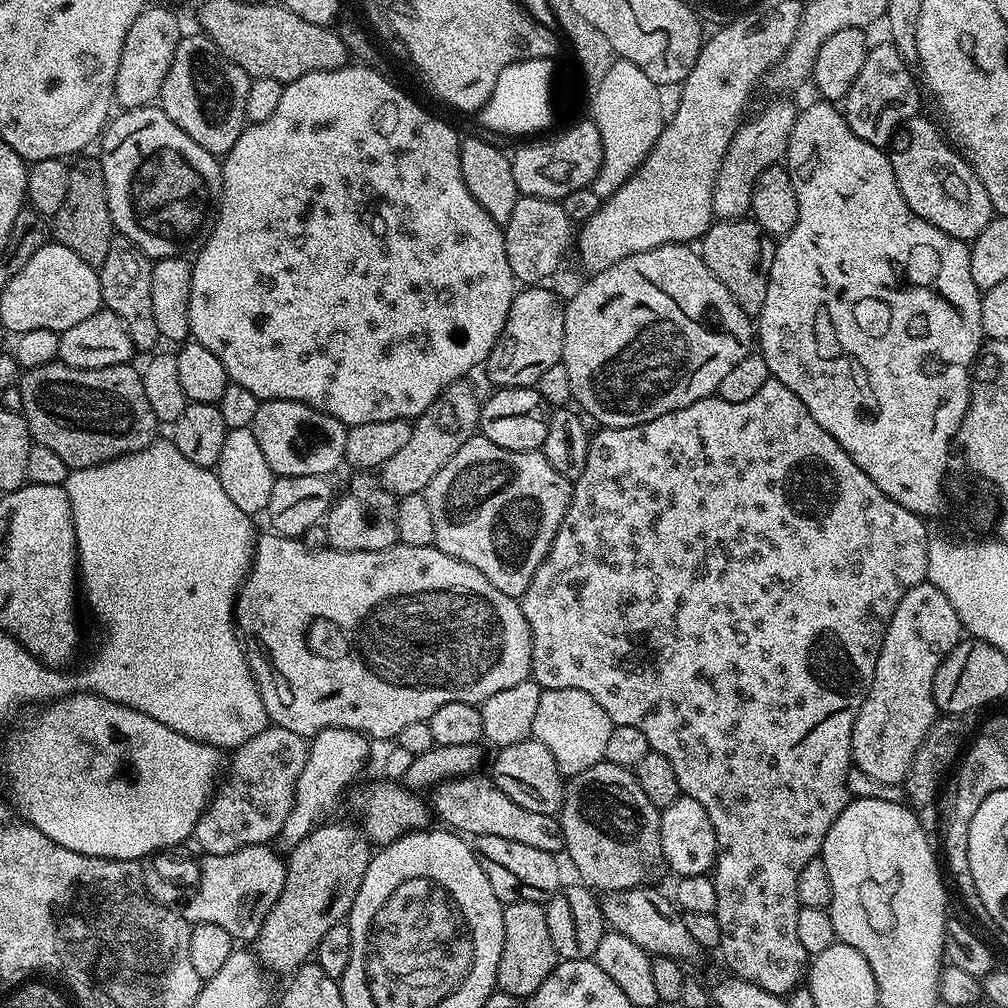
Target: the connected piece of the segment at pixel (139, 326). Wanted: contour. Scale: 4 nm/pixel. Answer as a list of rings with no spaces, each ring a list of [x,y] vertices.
[[[113,235],[110,250],[106,253],[106,262],[98,269],[100,289],[104,299],[103,307],[122,318],[126,334],[130,334],[133,349],[151,353],[161,343],[158,334],[158,321],[154,318],[154,301],[150,291],[153,261],[142,250],[138,250],[125,236]]]

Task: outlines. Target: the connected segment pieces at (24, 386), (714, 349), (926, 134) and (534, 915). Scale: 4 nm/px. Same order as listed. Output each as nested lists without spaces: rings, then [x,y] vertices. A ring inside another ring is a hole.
[[[53,362],[46,366],[38,366],[37,368],[27,369],[21,375],[18,381],[18,387],[22,394],[22,406],[20,412],[28,422],[28,429],[32,435],[33,441],[42,446],[46,446],[49,450],[54,450],[54,454],[58,454],[58,458],[62,458],[62,462],[66,462],[66,466],[71,470],[74,468],[89,468],[90,466],[98,466],[107,460],[113,460],[119,456],[125,456],[131,452],[138,450],[146,450],[146,446],[150,446],[152,441],[157,439],[158,421],[154,414],[154,409],[150,407],[150,401],[146,399],[146,386],[144,385],[144,377],[139,367],[132,368],[131,363],[119,364],[118,366],[106,366],[105,368],[71,368],[59,362]]]
[[[663,244],[654,250],[646,250],[638,254],[630,254],[614,266],[587,277],[588,281],[567,301],[564,309],[564,354],[562,363],[566,366],[566,374],[570,374],[570,390],[573,401],[586,414],[594,414],[598,422],[605,428],[629,428],[650,422],[662,414],[670,414],[674,410],[682,410],[702,398],[713,395],[717,386],[726,378],[726,373],[742,358],[746,358],[754,348],[754,324],[748,315],[734,302],[730,290],[714,278],[714,274],[706,266],[699,254],[686,244]]]
[[[923,114],[912,116],[900,125],[891,141],[887,149],[888,161],[894,170],[898,190],[902,198],[906,198],[906,206],[910,206],[918,218],[954,238],[971,242],[994,218],[990,194],[986,194],[986,186],[982,186],[971,164],[941,132]]]
[[[514,902],[504,905],[502,914],[502,958],[498,958],[496,988],[511,996],[529,996],[546,982],[557,966],[558,957],[554,942],[550,942],[550,930],[546,927],[546,907],[534,902]]]

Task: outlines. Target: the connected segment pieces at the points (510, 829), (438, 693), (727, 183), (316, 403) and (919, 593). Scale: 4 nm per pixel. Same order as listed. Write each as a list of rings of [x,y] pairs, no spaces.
[[[471,774],[443,780],[431,789],[430,808],[440,815],[441,825],[447,826],[457,834],[469,837],[494,834],[494,838],[510,838],[510,842],[523,842],[525,846],[534,846],[534,850],[546,850],[556,854],[563,849],[564,837],[560,835],[560,822],[550,814],[534,814],[526,806],[506,798],[502,790],[487,775]]]
[[[261,535],[254,545],[252,566],[236,596],[234,619],[237,629],[245,637],[256,636],[261,650],[268,655],[273,670],[288,683],[288,700],[268,698],[264,702],[268,719],[275,727],[285,728],[305,738],[314,737],[327,728],[349,728],[361,732],[373,741],[392,742],[398,734],[402,734],[403,728],[414,722],[428,721],[434,710],[438,710],[438,706],[446,706],[446,702],[466,702],[479,706],[486,698],[490,698],[490,694],[498,694],[498,690],[506,690],[509,686],[518,686],[518,682],[531,677],[532,635],[517,597],[502,594],[502,590],[498,590],[498,586],[478,574],[474,566],[466,566],[466,562],[450,558],[450,554],[442,554],[442,550],[434,546],[427,548],[397,542],[392,547],[377,552],[339,552],[336,548],[327,546],[307,548],[303,544],[305,541],[300,538],[267,535]]]
[[[776,98],[773,104],[768,104],[756,117],[745,119],[732,136],[730,146],[722,158],[722,166],[718,166],[718,178],[714,178],[714,194],[712,195],[712,215],[721,220],[739,220],[747,217],[752,210],[752,199],[758,178],[770,166],[780,164],[788,155],[790,134],[794,134],[794,122],[798,115],[797,105],[792,105],[788,98]]]
[[[345,66],[345,67],[342,67],[342,68],[339,68],[339,69],[338,69],[338,70],[318,70],[318,71],[317,71],[317,72],[315,72],[315,73],[314,73],[314,74],[302,74],[302,78],[298,78],[298,79],[297,79],[297,80],[295,80],[295,81],[294,81],[294,82],[290,82],[290,83],[289,83],[289,84],[286,84],[286,85],[285,85],[285,86],[284,86],[284,89],[283,89],[283,90],[282,90],[282,98],[281,98],[281,100],[280,100],[280,101],[278,101],[278,106],[277,106],[277,107],[276,107],[276,109],[275,109],[275,110],[274,110],[274,114],[270,114],[270,118],[266,118],[266,122],[258,122],[258,123],[257,123],[257,124],[248,124],[248,125],[247,125],[247,127],[245,127],[245,129],[244,129],[244,133],[243,133],[243,134],[242,134],[242,135],[240,135],[240,137],[239,137],[239,138],[238,138],[238,142],[234,142],[234,146],[233,146],[233,147],[232,147],[232,148],[231,148],[231,150],[230,150],[230,151],[229,151],[229,152],[227,152],[227,153],[226,153],[226,154],[225,154],[225,155],[224,155],[224,157],[222,157],[222,167],[221,167],[221,170],[220,170],[220,177],[221,177],[221,178],[222,178],[222,186],[221,186],[221,187],[220,187],[220,207],[219,207],[219,209],[218,209],[218,211],[217,211],[217,214],[216,214],[216,224],[215,224],[215,226],[214,226],[214,227],[213,227],[213,228],[212,228],[212,232],[211,232],[211,234],[210,234],[210,235],[208,235],[208,237],[207,237],[207,238],[206,238],[206,242],[205,242],[205,243],[204,243],[204,244],[203,244],[203,245],[202,245],[202,246],[201,246],[201,247],[200,247],[200,251],[199,251],[199,252],[197,252],[197,253],[195,253],[195,256],[194,256],[194,259],[193,259],[193,260],[192,260],[192,281],[191,281],[191,282],[190,282],[190,314],[189,314],[189,315],[188,315],[188,317],[189,317],[189,318],[190,318],[190,336],[191,336],[191,339],[192,339],[192,340],[193,340],[193,341],[195,341],[195,343],[198,343],[198,344],[201,344],[201,345],[202,345],[202,346],[206,346],[206,350],[210,350],[210,354],[214,354],[214,358],[218,358],[218,362],[222,362],[222,366],[223,366],[223,367],[224,367],[224,369],[225,369],[225,370],[226,370],[226,374],[227,374],[227,375],[228,375],[228,379],[229,379],[229,381],[231,381],[231,383],[233,383],[233,384],[237,384],[237,385],[238,385],[238,386],[246,386],[246,390],[250,390],[250,394],[254,394],[254,395],[255,395],[255,396],[257,396],[257,397],[258,397],[258,398],[259,398],[259,399],[260,399],[260,400],[261,400],[261,401],[262,401],[262,402],[263,402],[263,401],[265,401],[265,400],[293,400],[293,401],[294,401],[294,402],[302,402],[302,403],[303,403],[303,404],[309,404],[309,405],[310,405],[310,406],[311,406],[311,408],[317,408],[317,409],[318,409],[318,410],[319,410],[319,411],[320,411],[320,412],[325,412],[325,413],[326,413],[326,414],[330,414],[330,415],[331,415],[331,416],[333,416],[333,417],[334,417],[334,418],[338,418],[338,419],[339,419],[339,420],[340,420],[340,421],[342,421],[342,422],[343,422],[343,423],[344,423],[344,425],[345,425],[345,426],[351,426],[351,425],[353,425],[353,424],[361,424],[361,423],[362,423],[362,422],[390,422],[390,421],[391,421],[391,420],[407,420],[407,421],[409,421],[409,422],[412,422],[412,421],[415,421],[415,419],[416,419],[416,417],[417,417],[417,416],[421,416],[421,415],[422,415],[422,413],[423,413],[423,412],[424,412],[424,411],[426,411],[426,409],[427,409],[427,408],[429,408],[429,406],[431,406],[431,404],[432,404],[432,403],[434,403],[434,401],[435,401],[435,400],[436,400],[436,399],[437,399],[437,398],[438,398],[438,397],[439,397],[439,396],[441,396],[441,394],[442,394],[442,393],[443,393],[443,392],[445,392],[445,391],[446,391],[446,390],[447,390],[447,388],[448,388],[448,387],[449,387],[449,386],[450,386],[450,385],[452,385],[452,384],[455,384],[455,383],[456,383],[456,381],[457,381],[457,380],[463,380],[463,379],[465,379],[465,377],[467,377],[467,376],[468,376],[468,375],[469,375],[469,374],[468,374],[468,373],[467,373],[467,372],[472,372],[472,371],[474,371],[474,370],[475,370],[475,368],[476,368],[476,367],[478,367],[478,366],[479,366],[479,364],[480,364],[480,367],[481,367],[481,365],[483,365],[483,364],[484,364],[484,363],[485,363],[485,361],[487,361],[487,358],[488,358],[488,355],[489,355],[489,354],[490,354],[490,350],[494,350],[494,342],[498,342],[498,338],[499,338],[499,337],[500,337],[500,335],[501,335],[501,334],[502,334],[502,326],[506,326],[506,318],[507,318],[507,317],[508,317],[508,315],[509,315],[509,314],[510,314],[510,302],[511,302],[511,301],[512,301],[512,300],[513,300],[513,299],[514,299],[514,297],[516,297],[516,294],[517,294],[517,291],[518,291],[518,281],[517,281],[517,279],[516,279],[516,277],[515,277],[515,276],[513,276],[513,275],[512,275],[512,271],[511,271],[511,270],[510,270],[510,262],[509,262],[509,261],[508,261],[508,260],[507,260],[507,259],[506,259],[506,242],[505,242],[505,241],[504,241],[504,230],[503,230],[503,227],[501,227],[501,225],[499,225],[499,224],[496,224],[496,223],[495,223],[495,222],[494,222],[494,218],[490,218],[490,214],[486,214],[486,210],[482,210],[482,206],[478,206],[478,202],[474,202],[474,194],[470,194],[470,190],[466,190],[466,182],[465,182],[465,181],[464,181],[464,179],[463,179],[463,178],[462,178],[462,166],[461,166],[461,165],[460,165],[460,142],[461,142],[461,137],[460,137],[460,136],[459,136],[459,135],[457,135],[457,136],[456,136],[456,132],[455,132],[455,130],[454,130],[454,129],[452,129],[452,128],[451,128],[451,126],[450,126],[450,125],[448,125],[448,124],[447,124],[447,122],[446,122],[446,121],[444,121],[444,120],[439,120],[439,118],[438,118],[438,117],[436,117],[436,116],[435,116],[435,114],[434,114],[434,113],[432,113],[432,112],[427,112],[427,110],[426,110],[426,109],[424,109],[424,108],[423,108],[423,106],[422,106],[422,105],[420,105],[420,104],[415,104],[415,102],[414,102],[414,101],[412,101],[412,100],[411,100],[411,98],[410,98],[410,97],[408,97],[408,96],[407,96],[407,94],[406,94],[406,93],[404,93],[404,92],[403,92],[403,90],[402,90],[402,89],[400,89],[400,88],[395,88],[395,86],[394,86],[394,85],[392,85],[392,84],[391,84],[391,82],[390,82],[390,81],[388,81],[388,80],[387,80],[387,79],[389,79],[389,77],[388,77],[388,76],[387,76],[387,75],[385,75],[385,73],[382,73],[382,72],[376,72],[376,71],[375,71],[375,70],[374,70],[374,69],[370,69],[370,68],[367,68],[367,67],[365,67],[365,66],[354,66],[354,67],[356,67],[356,68],[352,68],[352,67],[353,67],[353,66]]]
[[[927,582],[919,584],[906,594],[906,598],[902,598],[902,602],[898,602],[898,610],[894,610],[894,618],[890,618],[890,626],[878,654],[878,666],[874,670],[872,685],[854,722],[852,759],[855,767],[861,768],[878,782],[903,784],[910,770],[910,762],[914,762],[914,754],[918,746],[922,746],[922,738],[926,738],[930,726],[938,719],[938,709],[934,702],[934,674],[938,674],[938,666],[942,666],[942,662],[956,649],[961,639],[958,614],[954,614],[950,598],[946,598],[938,586]]]

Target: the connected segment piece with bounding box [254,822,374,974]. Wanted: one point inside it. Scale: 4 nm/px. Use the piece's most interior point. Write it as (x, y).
(323, 872)

